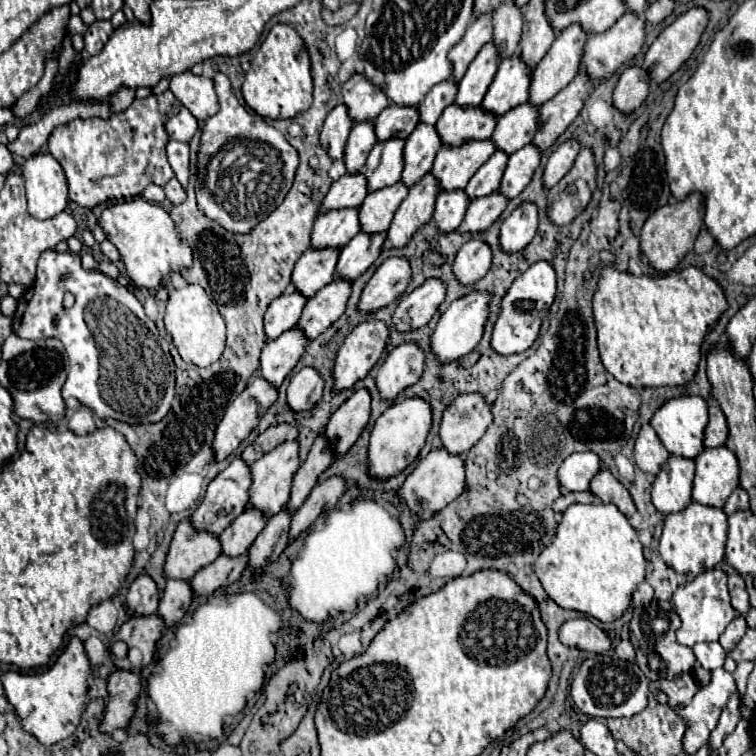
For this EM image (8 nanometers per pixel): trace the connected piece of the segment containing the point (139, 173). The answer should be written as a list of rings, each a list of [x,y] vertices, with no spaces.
[[[167,89],[159,97],[135,99],[131,107],[109,119],[91,117],[59,125],[47,139],[47,151],[63,167],[69,199],[81,207],[93,209],[111,199],[137,197],[151,183],[165,185],[173,177],[173,171],[165,155],[169,135],[163,127],[163,119],[167,119],[175,107],[183,105]]]

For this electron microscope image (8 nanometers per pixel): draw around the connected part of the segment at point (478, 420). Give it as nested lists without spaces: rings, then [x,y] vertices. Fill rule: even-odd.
[[[463,393],[445,409],[439,437],[449,453],[465,453],[485,435],[491,423],[491,405],[485,397]]]

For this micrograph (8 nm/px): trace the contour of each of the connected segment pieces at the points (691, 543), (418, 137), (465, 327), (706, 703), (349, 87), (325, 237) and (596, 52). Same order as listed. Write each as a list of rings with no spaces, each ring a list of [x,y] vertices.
[[[691,501],[687,509],[665,517],[663,535],[659,541],[659,553],[663,561],[681,575],[701,575],[723,561],[727,539],[727,515],[723,509],[707,507]]]
[[[419,123],[415,131],[407,137],[405,145],[405,171],[401,181],[407,187],[413,187],[429,169],[431,163],[441,147],[439,133],[435,131],[435,125]]]
[[[471,291],[447,307],[447,311],[441,315],[439,325],[437,325],[433,339],[431,339],[431,347],[433,347],[435,355],[439,357],[439,361],[449,363],[449,361],[455,361],[455,359],[467,355],[469,351],[473,351],[473,347],[483,337],[483,329],[489,319],[489,313],[491,313],[489,301],[491,301],[489,291]]]
[[[721,667],[711,673],[711,683],[699,687],[687,705],[675,707],[675,713],[679,713],[687,723],[687,731],[683,735],[685,753],[697,753],[707,743],[709,733],[715,729],[723,707],[727,707],[727,699],[735,691],[735,677]]]
[[[355,73],[341,87],[343,103],[349,107],[349,115],[353,121],[373,121],[381,109],[389,105],[387,95],[383,95],[381,87],[375,87],[363,73]]]
[[[359,209],[325,211],[317,217],[311,237],[311,247],[345,247],[359,233]]]
[[[627,11],[623,17],[617,19],[617,23],[613,27],[609,27],[603,33],[595,33],[587,37],[587,45],[585,45],[585,55],[583,55],[583,69],[591,75],[591,79],[601,81],[607,75],[611,75],[617,67],[621,67],[625,61],[633,59],[641,47],[645,43],[645,19],[635,15],[633,11]]]

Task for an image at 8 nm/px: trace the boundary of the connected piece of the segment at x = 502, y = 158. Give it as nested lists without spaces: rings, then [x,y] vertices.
[[[495,151],[489,161],[485,165],[479,167],[479,171],[471,177],[471,181],[467,183],[465,191],[471,199],[477,199],[477,197],[483,197],[483,195],[489,195],[493,191],[499,189],[499,183],[501,183],[501,177],[503,177],[503,171],[507,167],[507,159],[509,155],[505,151]]]

